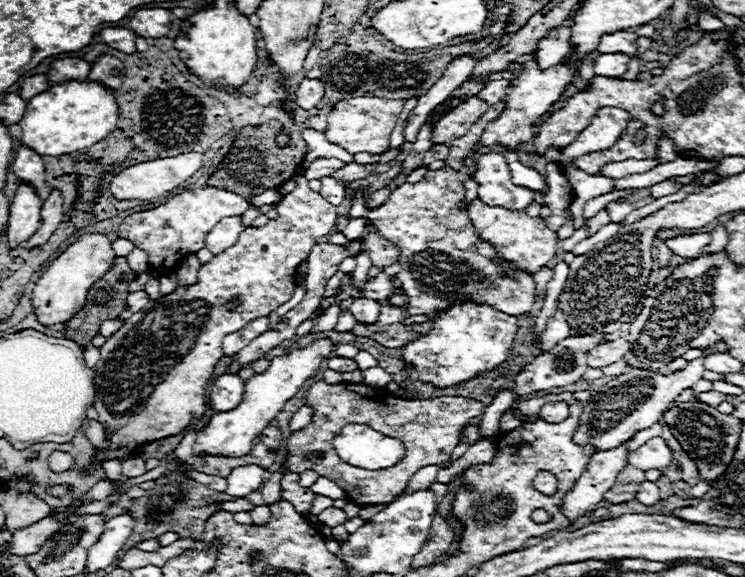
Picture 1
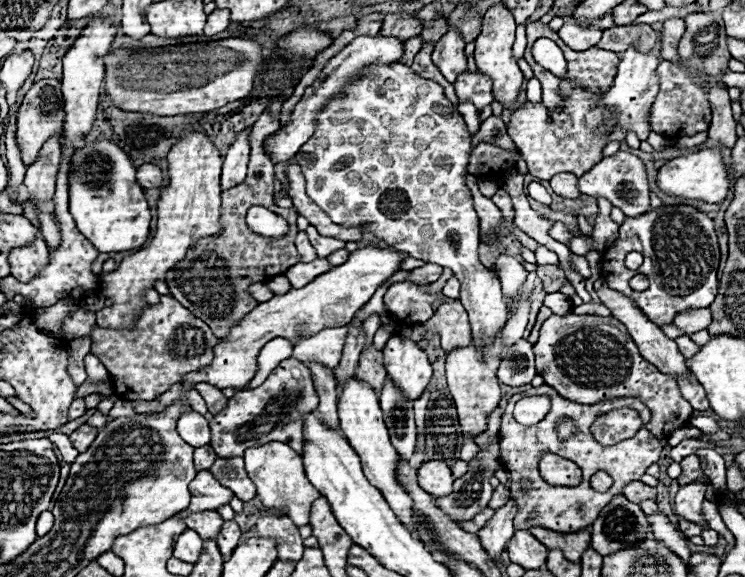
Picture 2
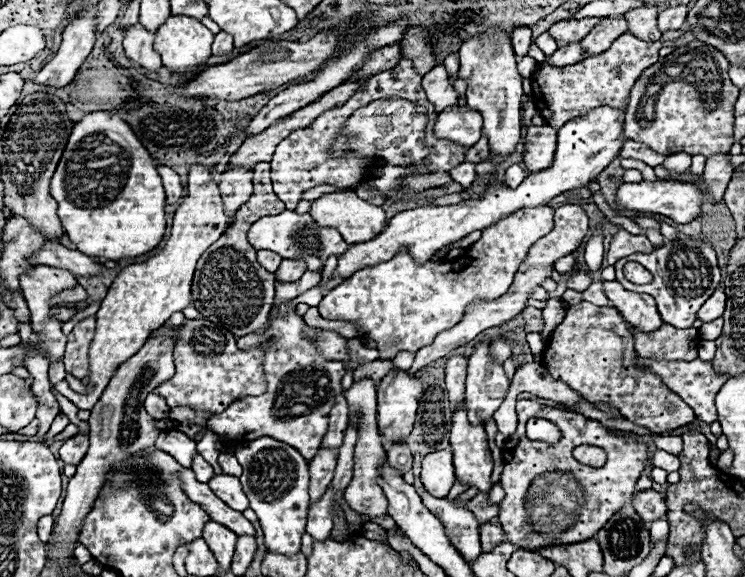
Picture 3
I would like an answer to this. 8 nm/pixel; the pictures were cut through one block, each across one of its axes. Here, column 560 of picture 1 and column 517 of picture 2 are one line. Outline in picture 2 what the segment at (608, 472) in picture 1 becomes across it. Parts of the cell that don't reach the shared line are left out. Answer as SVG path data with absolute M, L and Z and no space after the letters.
M510 496L510 500L500 510L496 510L494 516L486 522L486 526L478 530L484 550L494 560L500 558L500 552L506 548L506 544L510 542L510 538L516 532L512 526L512 518L516 516L516 512L518 512L516 502L512 502L512 496Z

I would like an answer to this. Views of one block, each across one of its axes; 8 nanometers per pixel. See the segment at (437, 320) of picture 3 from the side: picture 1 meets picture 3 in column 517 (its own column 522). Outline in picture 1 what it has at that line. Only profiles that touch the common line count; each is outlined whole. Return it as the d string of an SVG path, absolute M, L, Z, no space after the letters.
M480 198L470 204L468 216L472 226L478 230L478 238L496 246L498 258L504 258L518 270L530 270L530 274L534 274L536 270L546 266L548 260L552 260L556 254L558 236L556 232L546 228L542 218L530 218L526 212L512 212L498 206L488 206Z

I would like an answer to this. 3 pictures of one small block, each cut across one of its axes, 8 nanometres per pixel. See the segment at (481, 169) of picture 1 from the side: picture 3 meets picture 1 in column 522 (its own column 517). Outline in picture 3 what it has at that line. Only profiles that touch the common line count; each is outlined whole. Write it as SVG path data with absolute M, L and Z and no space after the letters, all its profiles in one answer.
M598 106L580 118L568 120L558 130L556 154L548 170L530 174L518 188L508 188L506 184L500 184L496 178L492 178L488 182L488 190L484 192L480 200L464 200L454 206L422 206L416 210L406 210L406 212L396 214L386 224L388 228L384 228L376 238L354 244L342 256L338 256L338 266L334 268L330 280L324 282L322 286L322 296L328 294L328 290L336 288L344 278L352 276L356 270L364 266L376 266L396 256L402 250L402 246L414 258L416 264L424 264L436 254L436 250L468 236L474 230L484 230L496 224L500 218L506 218L520 208L546 206L554 196L566 190L582 188L584 184L594 180L620 154L624 140L626 140L624 138L624 110L620 108Z

